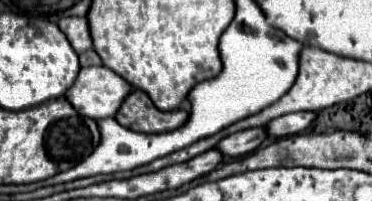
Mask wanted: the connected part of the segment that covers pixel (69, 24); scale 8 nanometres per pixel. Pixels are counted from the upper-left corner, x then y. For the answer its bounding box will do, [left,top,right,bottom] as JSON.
[57,17,93,53]

